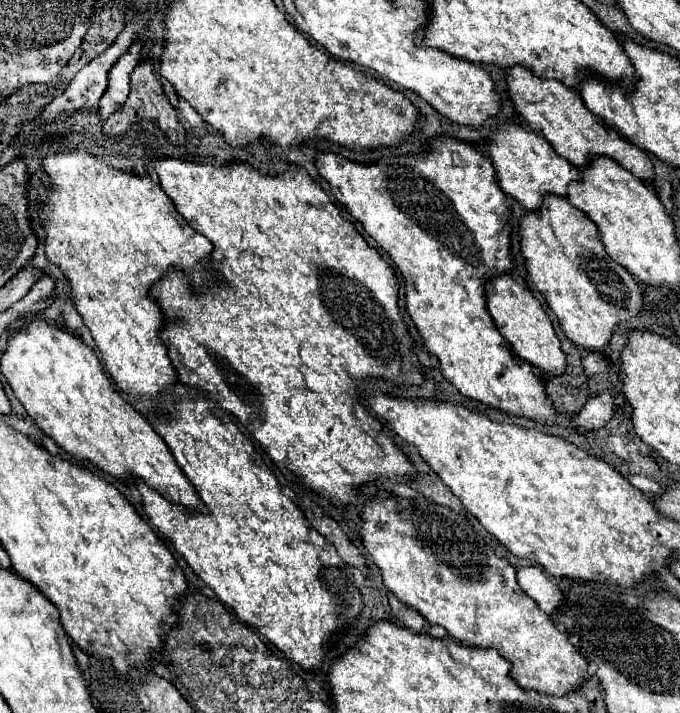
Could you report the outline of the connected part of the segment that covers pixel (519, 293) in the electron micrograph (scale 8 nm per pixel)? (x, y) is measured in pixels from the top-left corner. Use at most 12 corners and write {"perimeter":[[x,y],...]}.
{"perimeter":[[510,275],[486,285],[496,329],[520,359],[564,375],[540,301]]}

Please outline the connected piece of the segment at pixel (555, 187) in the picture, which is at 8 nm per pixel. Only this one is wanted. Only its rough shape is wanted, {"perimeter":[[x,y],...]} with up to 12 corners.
{"perimeter":[[522,125],[490,141],[498,185],[526,211],[582,171]]}

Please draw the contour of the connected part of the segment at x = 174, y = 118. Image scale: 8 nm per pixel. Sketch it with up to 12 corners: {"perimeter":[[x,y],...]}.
{"perimeter":[[154,61],[134,67],[130,95],[104,125],[120,137],[132,123],[152,121],[174,145],[186,129],[164,95]]}

